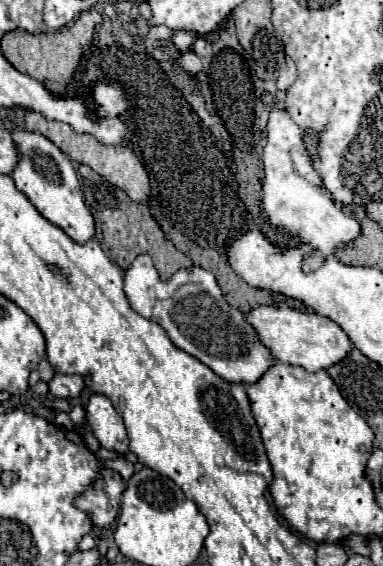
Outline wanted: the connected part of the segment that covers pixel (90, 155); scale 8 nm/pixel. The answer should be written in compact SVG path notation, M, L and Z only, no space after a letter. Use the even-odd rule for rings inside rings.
M26 112L24 114L24 128L32 130L32 132L38 132L38 134L46 136L48 140L52 140L66 156L70 156L72 160L76 160L80 164L90 166L94 172L98 172L102 178L106 178L110 184L114 184L120 190L124 190L130 196L130 200L134 200L134 202L146 202L148 200L148 194L150 194L148 172L144 170L142 162L136 158L136 154L132 154L130 148L124 148L124 146L104 146L96 138L92 138L90 134L76 134L68 124L46 120L38 112Z

